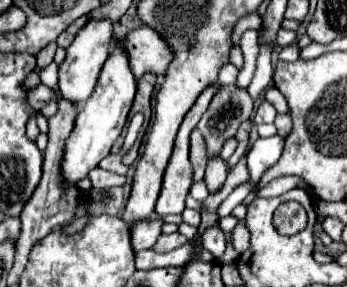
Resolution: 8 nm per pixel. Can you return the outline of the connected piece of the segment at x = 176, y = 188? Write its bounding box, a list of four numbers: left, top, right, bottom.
[156,86,218,214]

